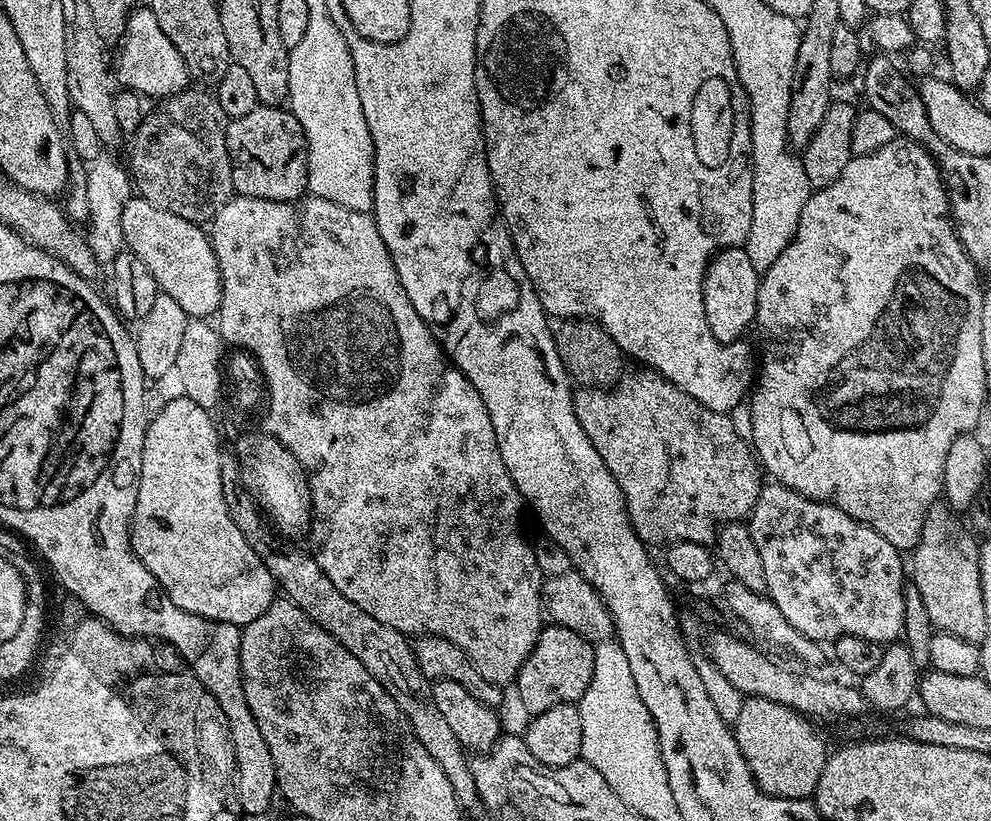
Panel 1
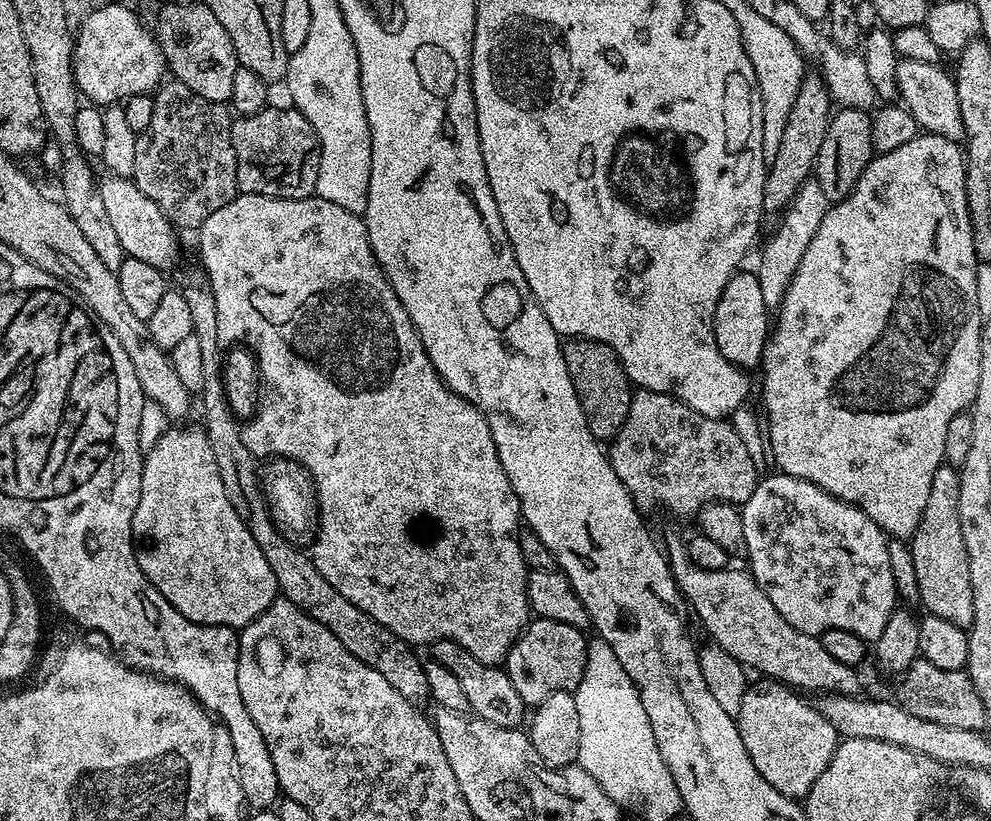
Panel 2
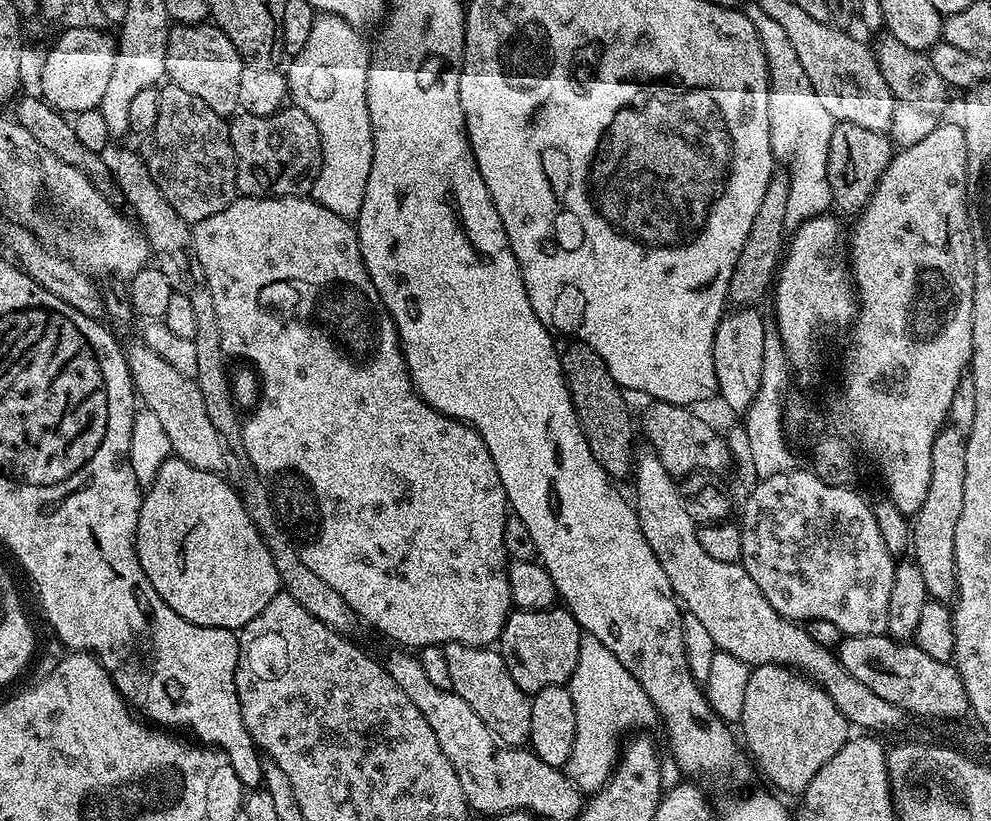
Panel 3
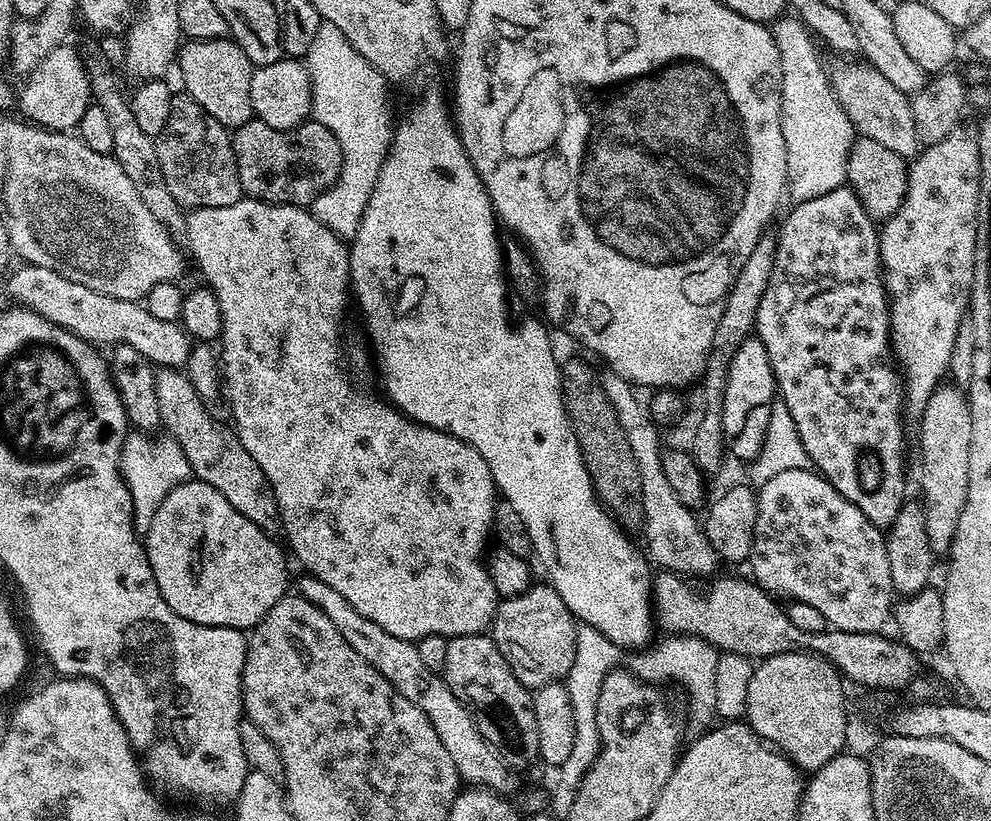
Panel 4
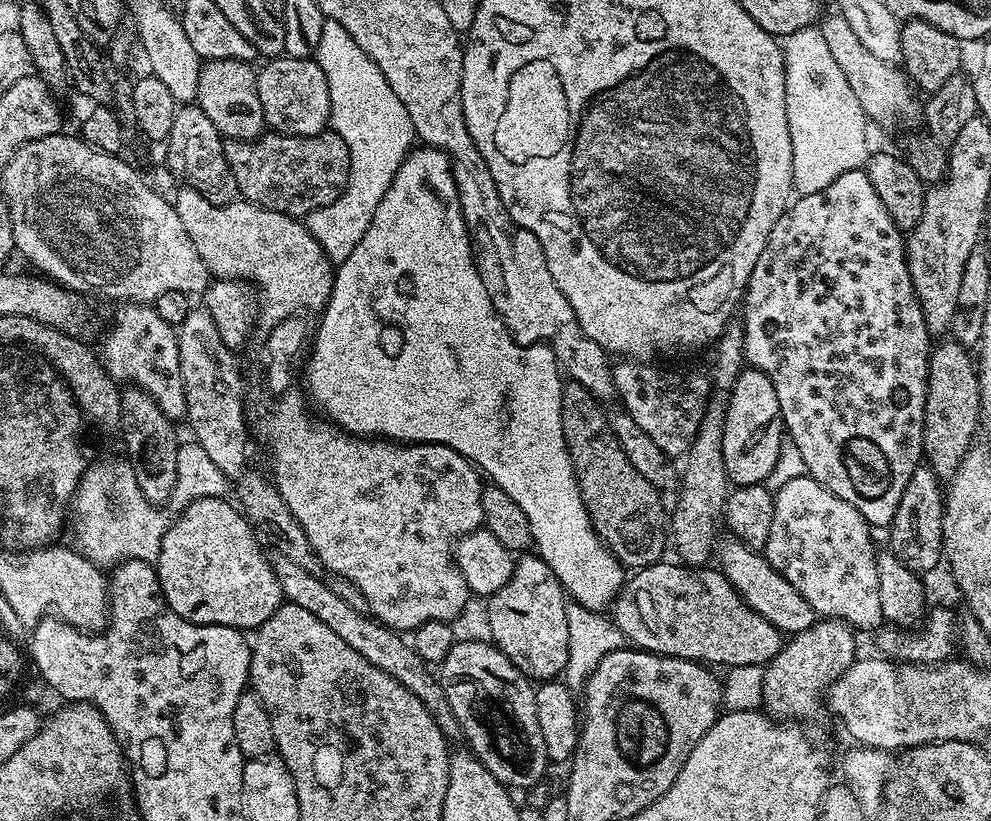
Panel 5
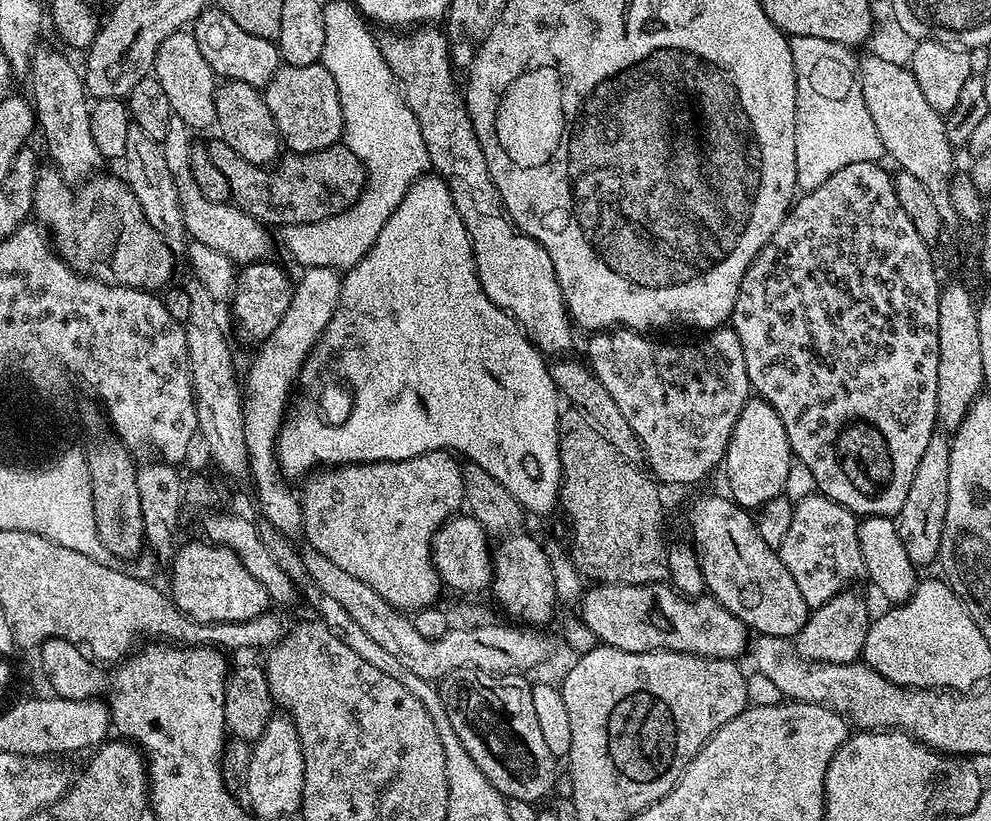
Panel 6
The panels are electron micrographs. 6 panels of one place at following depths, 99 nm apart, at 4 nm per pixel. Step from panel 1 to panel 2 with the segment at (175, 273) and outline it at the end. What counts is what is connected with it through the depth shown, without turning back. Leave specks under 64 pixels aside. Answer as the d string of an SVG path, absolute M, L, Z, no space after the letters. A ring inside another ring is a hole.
M104 174L100 176L98 183L102 194L102 203L106 205L106 214L110 214L110 222L114 225L114 231L118 234L118 242L122 242L122 250L125 256L142 258L142 262L150 262L150 266L164 270L167 264L176 260L176 236L174 225L165 216L164 211L138 186L131 178ZM173 232L173 233L172 233Z

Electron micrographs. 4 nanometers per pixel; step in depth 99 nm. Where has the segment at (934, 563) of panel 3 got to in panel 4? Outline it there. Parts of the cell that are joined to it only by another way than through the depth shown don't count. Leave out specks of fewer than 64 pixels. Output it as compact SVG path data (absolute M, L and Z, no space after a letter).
M941 383L930 394L924 411L918 417L920 423L920 492L926 518L926 538L930 538L933 553L951 553L954 542L954 530L958 530L958 518L962 518L962 506L968 501L968 483L970 482L970 434L972 419L968 409L968 397L956 384Z

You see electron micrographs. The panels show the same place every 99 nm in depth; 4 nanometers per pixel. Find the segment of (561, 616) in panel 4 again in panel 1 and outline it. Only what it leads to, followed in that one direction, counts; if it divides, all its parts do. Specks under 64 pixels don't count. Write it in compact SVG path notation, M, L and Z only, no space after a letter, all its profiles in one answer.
M549 623L540 629L540 637L534 650L526 658L516 675L514 689L520 695L520 704L529 717L550 710L550 706L576 704L586 694L590 678L594 674L594 645L591 640L566 630L566 626Z

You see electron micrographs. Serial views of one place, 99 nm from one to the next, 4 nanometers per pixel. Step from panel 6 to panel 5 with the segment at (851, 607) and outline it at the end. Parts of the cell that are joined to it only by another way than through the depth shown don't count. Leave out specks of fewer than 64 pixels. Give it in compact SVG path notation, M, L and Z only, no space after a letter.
M817 619L806 630L795 633L780 653L764 668L762 708L773 718L809 722L826 708L828 687L857 659L857 633L841 620Z

